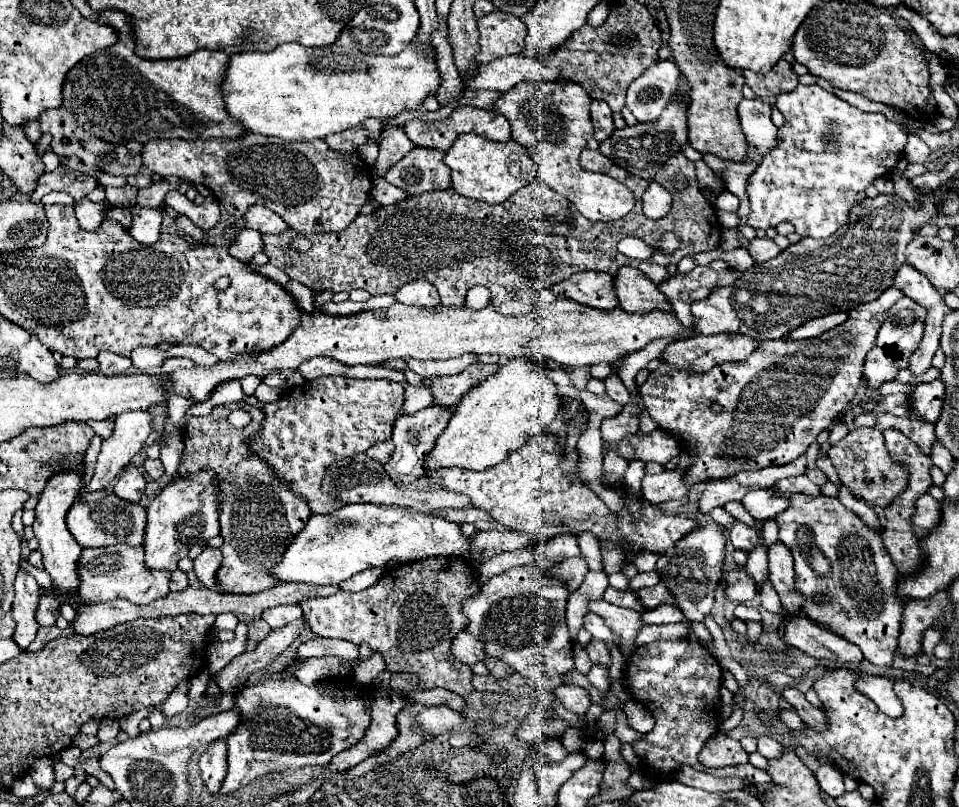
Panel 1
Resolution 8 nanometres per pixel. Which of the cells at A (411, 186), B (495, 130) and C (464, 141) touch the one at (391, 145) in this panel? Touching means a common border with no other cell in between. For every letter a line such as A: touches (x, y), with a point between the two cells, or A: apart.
A: touches (398, 161)
B: touches (408, 137)
C: apart

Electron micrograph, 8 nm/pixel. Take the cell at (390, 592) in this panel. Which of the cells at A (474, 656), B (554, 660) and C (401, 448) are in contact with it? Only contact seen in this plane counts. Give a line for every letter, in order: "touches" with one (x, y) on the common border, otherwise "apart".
A: touches (455, 655)
B: touches (463, 604)
C: apart

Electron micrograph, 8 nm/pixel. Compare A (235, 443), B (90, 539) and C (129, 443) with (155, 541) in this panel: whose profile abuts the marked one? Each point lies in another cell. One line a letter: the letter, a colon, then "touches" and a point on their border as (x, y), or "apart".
A: touches (216, 484)
B: touches (145, 526)
C: apart

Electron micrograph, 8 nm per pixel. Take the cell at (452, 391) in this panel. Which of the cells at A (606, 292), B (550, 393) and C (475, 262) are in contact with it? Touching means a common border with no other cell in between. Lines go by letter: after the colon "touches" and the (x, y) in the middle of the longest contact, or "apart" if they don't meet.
A: apart
B: touches (475, 385)
C: apart

